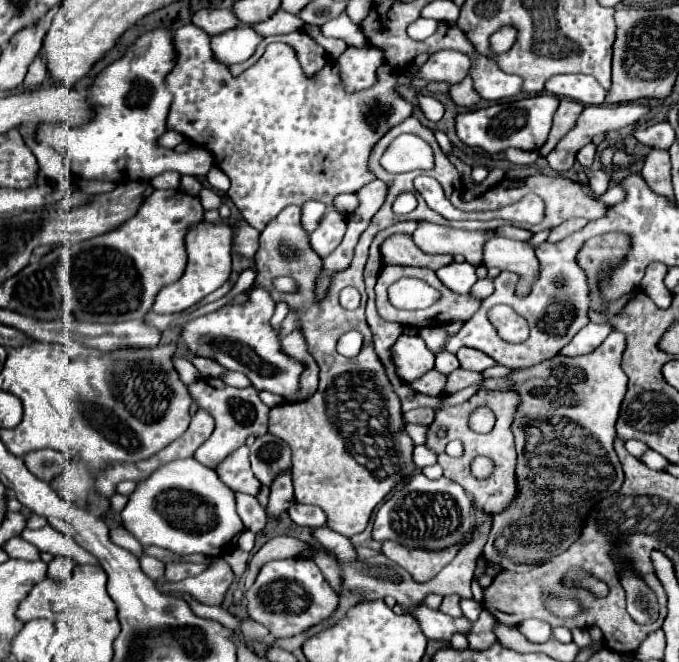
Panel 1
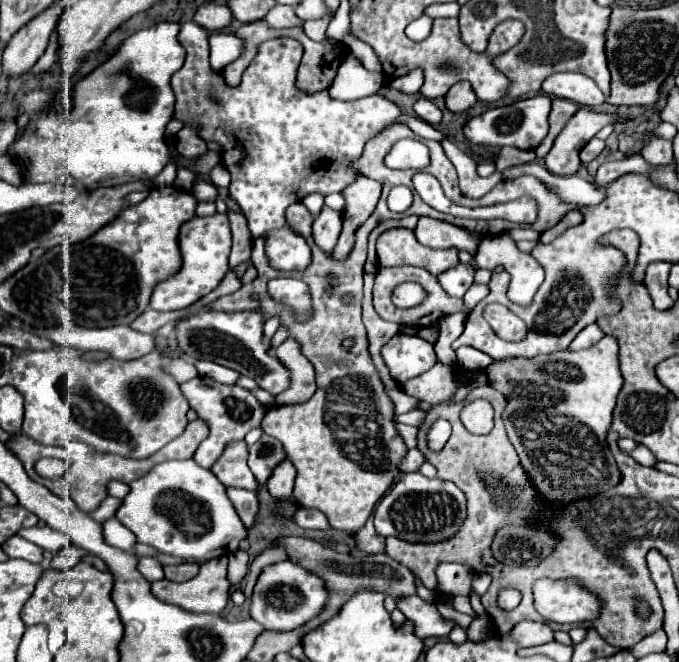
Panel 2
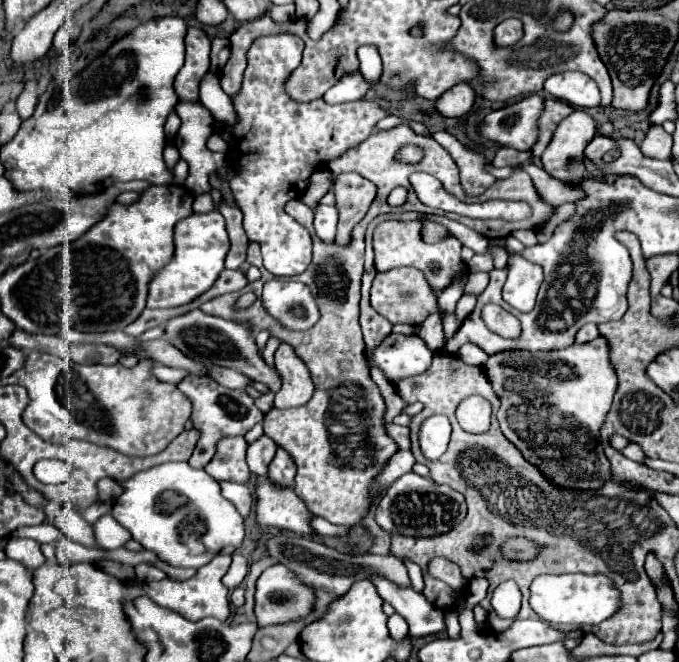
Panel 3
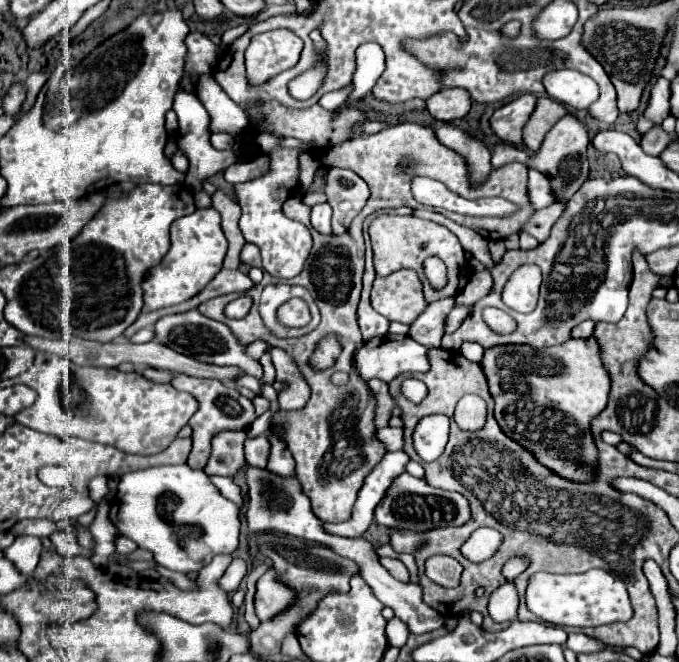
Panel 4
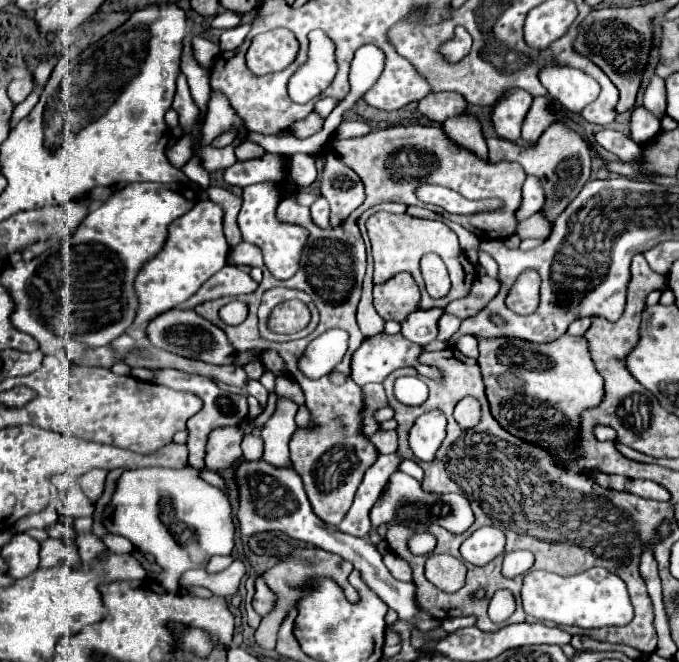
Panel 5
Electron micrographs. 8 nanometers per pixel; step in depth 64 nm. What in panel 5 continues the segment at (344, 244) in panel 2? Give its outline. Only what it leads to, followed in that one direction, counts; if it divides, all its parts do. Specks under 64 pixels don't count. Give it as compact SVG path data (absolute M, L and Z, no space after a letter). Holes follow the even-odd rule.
M334 154L326 156L320 192L330 202L332 228L340 226L366 198L364 184L358 174L352 168L344 166Z

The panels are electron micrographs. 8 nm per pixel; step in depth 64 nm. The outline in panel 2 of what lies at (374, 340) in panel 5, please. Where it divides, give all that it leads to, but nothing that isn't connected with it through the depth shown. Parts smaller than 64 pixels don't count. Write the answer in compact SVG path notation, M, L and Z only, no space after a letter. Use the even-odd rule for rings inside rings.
M396 334L382 348L382 356L396 382L416 378L436 364L434 346L422 340L420 336L408 336L408 334Z

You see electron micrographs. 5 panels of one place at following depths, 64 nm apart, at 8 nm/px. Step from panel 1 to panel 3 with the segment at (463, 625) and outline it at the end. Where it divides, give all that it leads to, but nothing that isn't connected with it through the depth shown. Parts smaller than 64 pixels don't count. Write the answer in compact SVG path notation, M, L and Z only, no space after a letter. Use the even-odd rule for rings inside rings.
M382 576L372 578L376 588L380 590L380 596L384 602L390 602L398 614L404 616L404 620L410 626L410 636L430 636L446 630L444 614L440 608L430 604L422 594L418 594L414 588L400 588Z

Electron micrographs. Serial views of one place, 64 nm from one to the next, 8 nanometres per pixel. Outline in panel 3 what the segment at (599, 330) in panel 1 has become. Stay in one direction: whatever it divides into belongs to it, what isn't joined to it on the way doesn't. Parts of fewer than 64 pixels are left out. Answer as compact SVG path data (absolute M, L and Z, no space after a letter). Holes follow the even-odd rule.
M586 324L586 326L584 326L584 328L580 328L580 332L576 334L576 342L578 342L578 344L586 344L586 342L590 342L590 340L598 338L598 336L600 336L598 328L596 328L594 324Z

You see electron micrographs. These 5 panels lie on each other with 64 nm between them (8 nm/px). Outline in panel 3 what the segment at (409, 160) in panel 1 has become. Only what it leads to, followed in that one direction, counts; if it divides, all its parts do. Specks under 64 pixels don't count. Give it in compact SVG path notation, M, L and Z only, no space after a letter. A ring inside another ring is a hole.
M406 144L398 150L398 160L402 160L404 164L418 164L422 160L422 148L414 144Z

